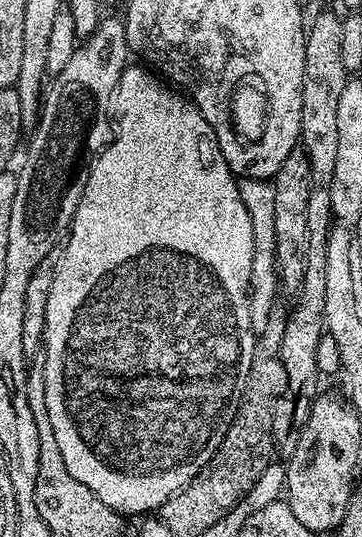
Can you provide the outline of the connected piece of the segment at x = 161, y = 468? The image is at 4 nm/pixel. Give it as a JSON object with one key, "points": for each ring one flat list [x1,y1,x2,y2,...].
{"points":[[132,63,122,71,110,109,115,114,114,136,92,162,82,199,74,211,71,230,62,245,60,262,54,271,54,287,50,287,50,299,46,303,42,358,46,375,46,411,50,411,50,427,54,427,54,439,58,442,58,451,62,451,66,471,70,471,78,483,86,483,86,487,114,512,148,515,151,509,152,512,161,509,178,490,198,476,206,463,210,463,238,411,256,342,248,302,254,231,250,231,250,215,246,215,246,203,240,198,238,178,230,171,210,123,202,119,200,110,183,92,154,75,151,68]]}

